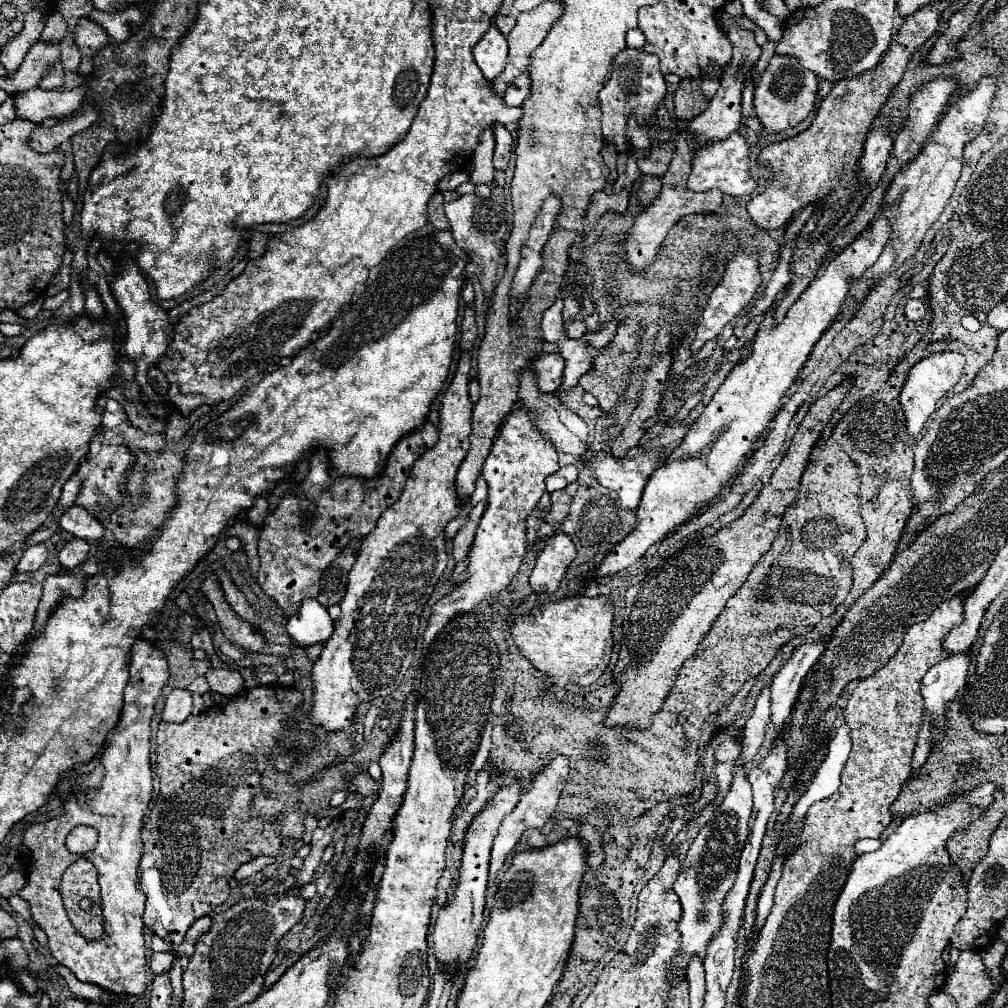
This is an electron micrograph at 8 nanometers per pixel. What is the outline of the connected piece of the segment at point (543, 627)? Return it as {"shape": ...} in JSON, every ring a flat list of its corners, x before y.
{"shape":[[606,596,594,598,560,598,556,602,548,600,540,606,536,614,520,614,512,626,512,640,518,652,532,662,534,668,546,672,548,676,568,676,572,682,580,686,594,684,608,666,612,654,612,618,614,618,614,604]]}

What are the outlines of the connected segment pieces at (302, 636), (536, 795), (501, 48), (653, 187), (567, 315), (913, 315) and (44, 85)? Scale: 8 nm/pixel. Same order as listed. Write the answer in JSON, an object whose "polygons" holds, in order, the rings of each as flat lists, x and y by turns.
{"polygons":[[[304,600,300,610,288,618,286,630,298,648,306,648,324,644,334,626,326,608,322,608,316,600]],[[556,756,554,760,550,760,550,764,534,778,534,782,530,784,530,788,520,796,520,802,518,802,518,806,514,808,514,812,508,814,506,820,502,822,500,834,496,836,496,840,494,840,494,844,492,844,488,886,494,884,496,874,504,868,504,862,506,862,508,854,514,850,514,846,518,844,520,836,522,836,528,828,542,828,542,826,550,820,550,816,552,816,552,812,554,812,554,808,556,808,556,802,558,802,558,798,560,798,560,792,562,792,562,788,564,788,564,784,566,784,566,778,568,778,568,764,570,764,570,760,568,760,566,756]],[[490,28,482,40,474,46,472,50,474,60,482,74,486,76,488,82,492,82,506,66,506,56,508,56,508,44,506,38,500,34,498,28]],[[648,176,648,178,644,178,644,182,642,182,640,190,638,190,638,196,640,196,642,206,652,204,652,200,658,196,660,188,662,188,662,184,660,184,660,180,658,180,658,178,650,178,650,176]],[[568,296,566,300,564,300,564,320,566,322,570,322,570,320,574,320,576,316,578,316,578,312,580,312,580,302,574,298,574,296]],[[908,300,908,304,906,304,906,318,908,320,918,322,924,318,924,314,926,314,926,306,920,300]],[[62,62,52,64,46,72,48,74,42,76,38,88,42,88,42,90,60,90,62,84,64,84,64,68,62,68]]]}

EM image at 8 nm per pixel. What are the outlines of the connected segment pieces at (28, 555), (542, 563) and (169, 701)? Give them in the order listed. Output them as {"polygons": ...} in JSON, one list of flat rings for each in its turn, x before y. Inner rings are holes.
{"polygons":[[[43,543,36,544,24,552,18,562,18,572,35,572,41,568,48,558,48,550]],[[566,534,554,536,548,546,538,554,536,566,530,574,530,586,534,592,552,594,560,588,568,566,576,558,576,546]],[[176,688,166,698,166,706,162,712,164,722,182,722,192,712,192,692,186,688]]]}

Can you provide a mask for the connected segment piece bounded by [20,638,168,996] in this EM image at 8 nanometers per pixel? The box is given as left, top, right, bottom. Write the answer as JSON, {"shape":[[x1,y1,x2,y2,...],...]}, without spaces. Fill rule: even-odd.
{"shape":[[138,638,131,649,130,680,124,690,124,708,118,722,118,728,114,728,114,740,106,744,102,750,102,764,96,766,90,774,78,776,78,784,74,786,74,796,68,798,64,804,66,814,56,820,48,820,32,825,24,834,24,844,32,850,32,868,28,870,28,882,20,890,20,896,30,904,32,918,38,922,38,926,48,936,48,948,52,956,80,980,88,984,96,984,102,990,114,992,114,994,142,994,146,990,146,946,144,946,144,892,138,882,138,862,142,856,142,816,148,808,148,802,152,798,152,770,150,770,150,720,154,714,154,702,162,690,162,686,168,680,168,662,162,654,162,650,156,650,148,640],[76,826,92,826,98,830,98,844,96,852,88,852,86,860,90,860,98,872,100,882,100,896,102,906,106,910,104,916,104,934,106,940,84,940,72,926,70,918,66,916,66,910,62,908,62,896,60,896,60,882,62,872,66,866,74,864,78,860,76,854,70,854,64,846,64,840,68,832]]}

